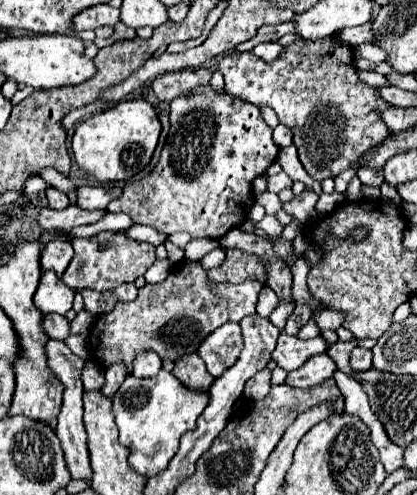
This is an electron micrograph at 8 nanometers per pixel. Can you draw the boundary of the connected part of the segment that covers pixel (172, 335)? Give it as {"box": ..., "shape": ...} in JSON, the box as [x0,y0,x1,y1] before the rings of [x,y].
{"box":[91,263,263,373],"shape":[[[187,263],[175,269],[163,283],[147,283],[131,303],[119,303],[111,313],[101,315],[91,331],[91,349],[95,359],[107,367],[125,363],[129,373],[133,359],[141,351],[157,351],[161,359],[175,361],[187,353],[197,351],[203,339],[223,323],[239,323],[243,317],[255,313],[257,295],[263,289],[259,281],[245,281],[239,285],[211,285],[201,263]]]}

